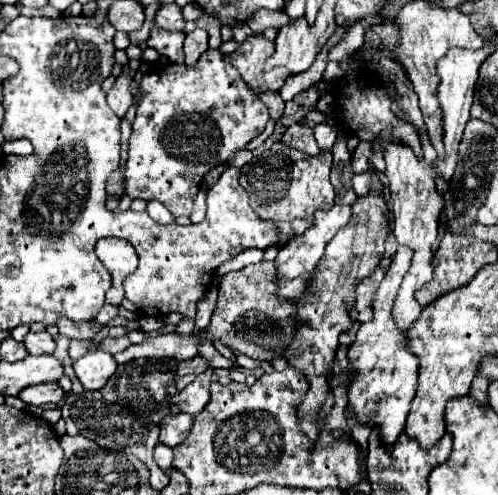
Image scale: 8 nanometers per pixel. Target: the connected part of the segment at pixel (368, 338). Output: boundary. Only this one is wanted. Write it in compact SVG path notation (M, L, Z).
M398 245L392 265L386 271L386 277L374 295L374 305L372 305L374 319L370 323L360 325L356 341L348 349L348 357L350 357L348 369L354 375L354 381L350 383L350 391L348 391L348 403L352 405L356 417L362 423L370 423L372 427L380 429L380 437L384 443L394 443L400 431L404 429L406 415L410 411L410 403L418 387L418 357L410 351L406 331L398 329L392 317L392 307L398 295L398 287L404 279L404 273L410 267L412 253L414 251L410 251L410 247Z

